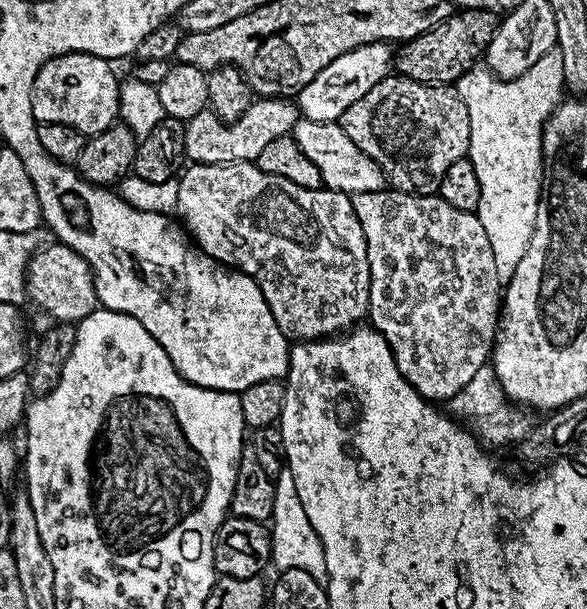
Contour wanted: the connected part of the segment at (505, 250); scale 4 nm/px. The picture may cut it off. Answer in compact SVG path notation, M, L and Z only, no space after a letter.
M555 50L547 52L545 56L538 58L538 62L534 62L534 66L530 66L530 70L526 70L526 74L516 80L502 80L499 76L493 76L486 66L477 66L456 81L454 87L460 93L470 118L467 159L472 161L474 174L478 174L478 186L482 186L482 198L475 214L479 216L483 229L490 238L498 278L501 282L507 282L514 274L518 262L522 262L522 254L526 254L526 246L534 234L542 191L540 179L544 176L544 124L566 92L562 54Z

